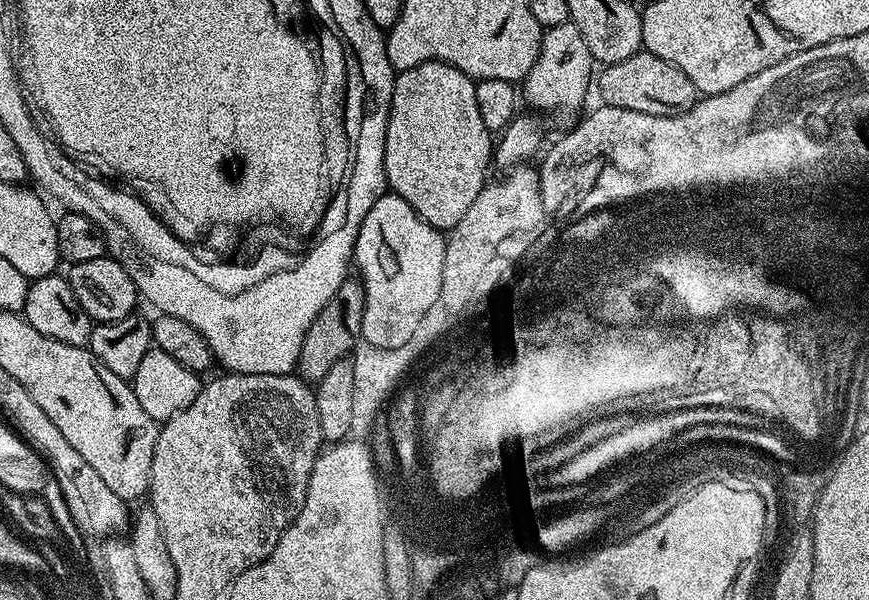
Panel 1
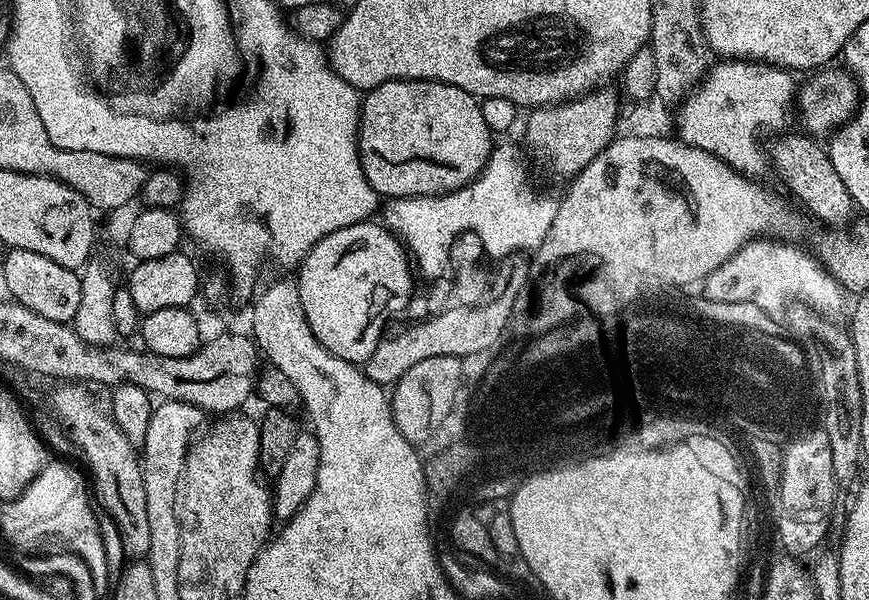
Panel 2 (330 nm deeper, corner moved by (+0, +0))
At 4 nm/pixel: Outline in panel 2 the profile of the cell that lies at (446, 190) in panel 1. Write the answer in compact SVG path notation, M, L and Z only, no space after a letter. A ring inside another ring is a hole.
M391 80L377 88L367 89L360 106L360 131L356 134L356 144L360 147L360 165L370 182L370 186L381 197L399 198L402 196L443 196L445 192L458 190L464 184L475 180L486 162L492 156L494 134L482 119L480 100L466 90L458 90L458 86L450 86L433 80Z

